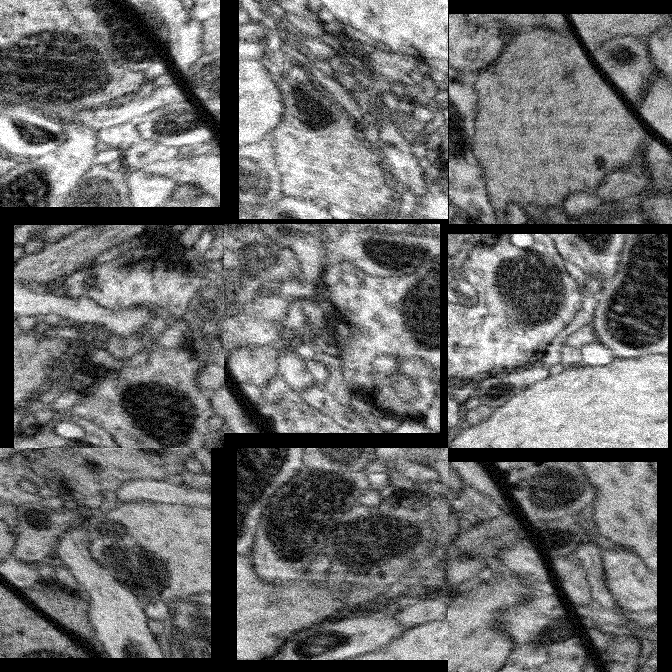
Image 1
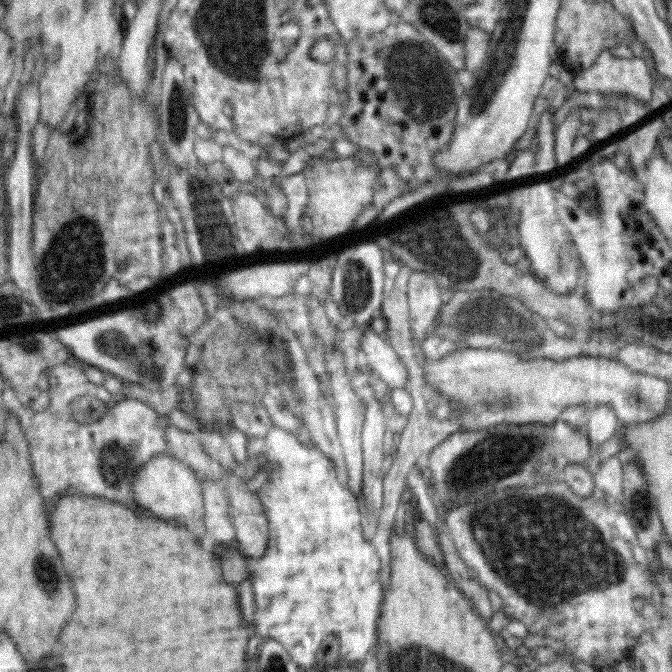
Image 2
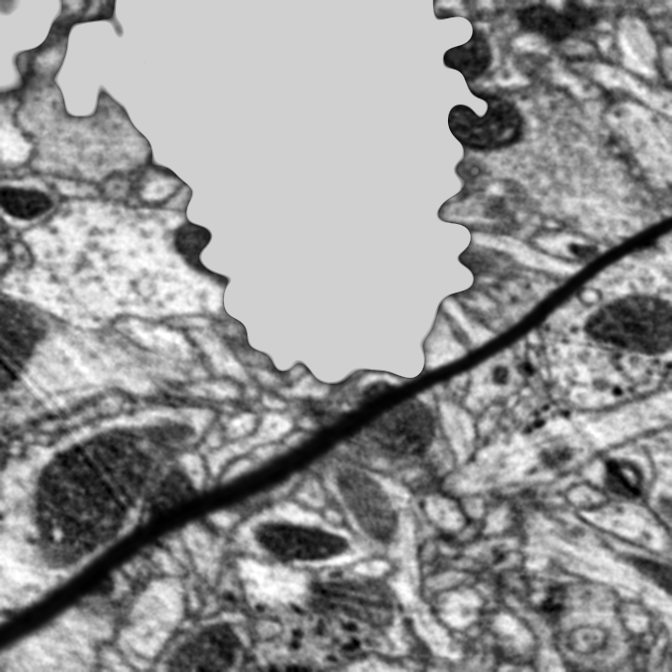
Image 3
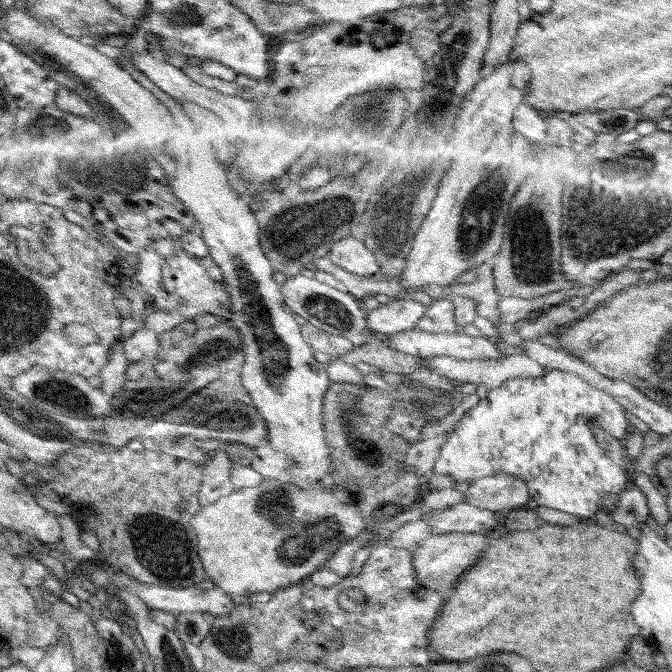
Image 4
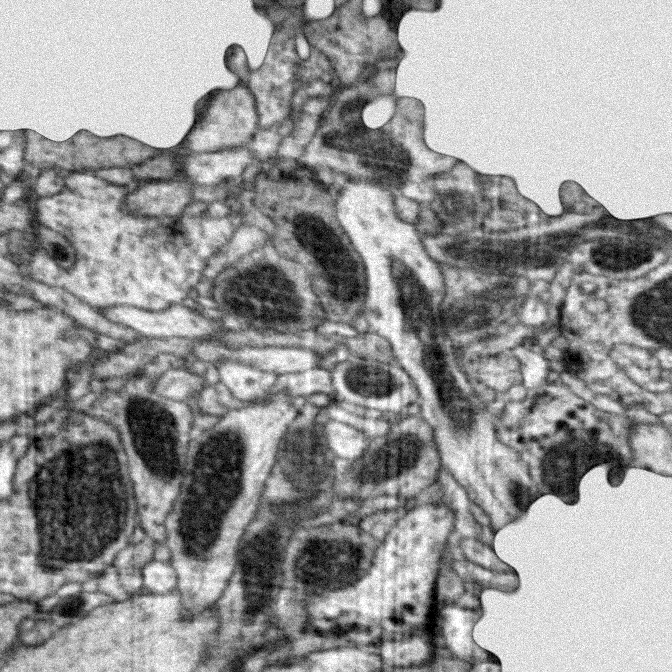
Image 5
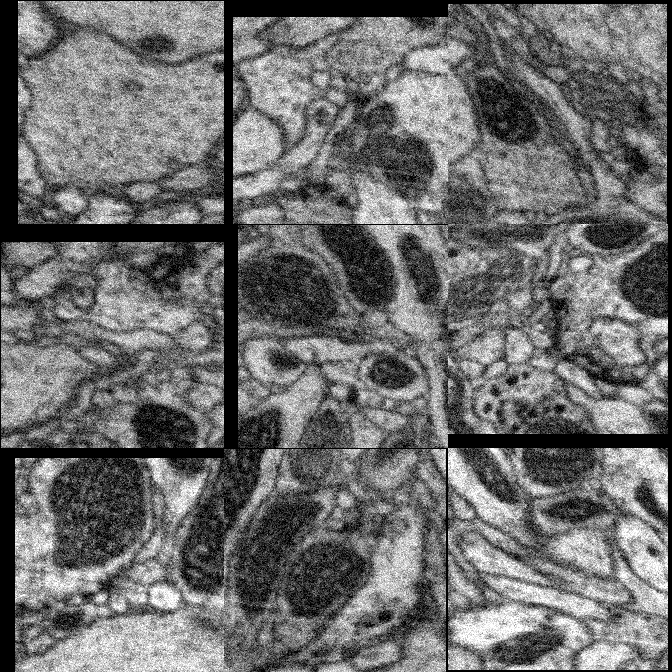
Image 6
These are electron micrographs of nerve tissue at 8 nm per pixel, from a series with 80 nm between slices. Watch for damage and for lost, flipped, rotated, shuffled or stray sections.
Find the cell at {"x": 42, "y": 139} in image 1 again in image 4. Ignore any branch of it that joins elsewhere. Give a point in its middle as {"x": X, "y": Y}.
{"x": 439, "y": 318}

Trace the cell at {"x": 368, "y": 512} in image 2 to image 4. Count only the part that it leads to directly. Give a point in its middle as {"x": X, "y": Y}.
{"x": 414, "y": 342}

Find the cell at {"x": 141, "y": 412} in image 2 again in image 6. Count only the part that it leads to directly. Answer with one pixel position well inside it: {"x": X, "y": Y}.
{"x": 279, "y": 80}

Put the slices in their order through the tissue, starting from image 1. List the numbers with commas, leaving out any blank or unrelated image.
1, 6, 5, 4, 2, 3

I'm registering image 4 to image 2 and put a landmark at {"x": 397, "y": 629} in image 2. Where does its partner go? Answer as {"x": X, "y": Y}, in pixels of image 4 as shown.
{"x": 619, "y": 370}

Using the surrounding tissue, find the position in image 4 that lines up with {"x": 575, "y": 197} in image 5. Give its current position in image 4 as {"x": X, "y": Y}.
{"x": 106, "y": 459}

